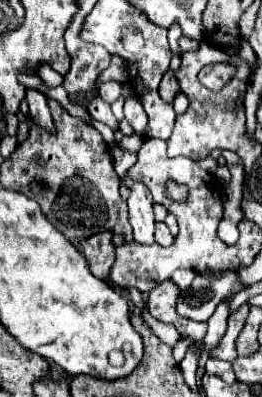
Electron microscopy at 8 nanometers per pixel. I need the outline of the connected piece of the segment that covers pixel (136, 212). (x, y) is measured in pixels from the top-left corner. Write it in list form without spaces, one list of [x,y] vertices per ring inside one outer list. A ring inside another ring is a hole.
[[[127,176],[123,182],[131,188],[131,196],[127,200],[129,204],[129,222],[133,226],[133,236],[141,244],[153,244],[153,230],[155,230],[155,220],[153,220],[153,200],[149,196],[149,188],[141,182],[133,182]]]

